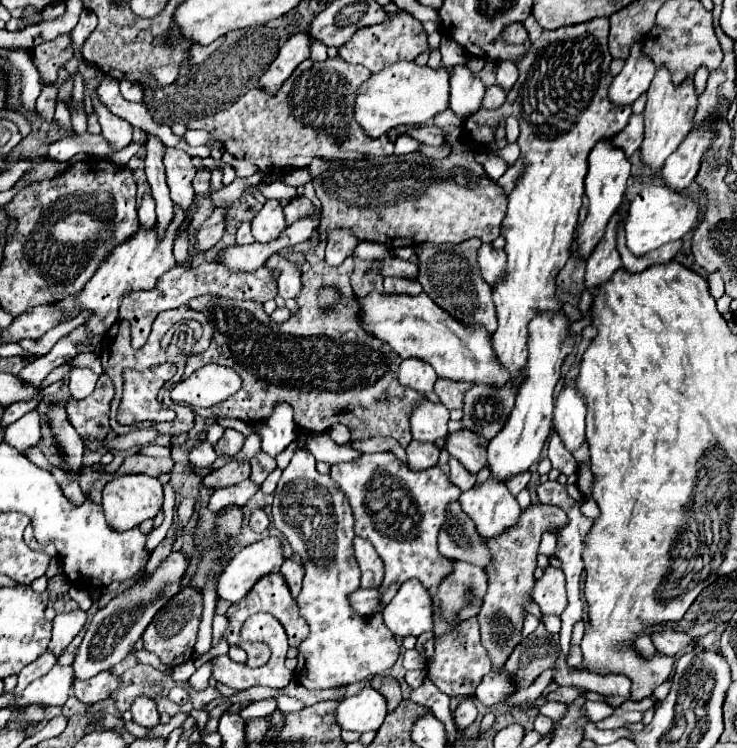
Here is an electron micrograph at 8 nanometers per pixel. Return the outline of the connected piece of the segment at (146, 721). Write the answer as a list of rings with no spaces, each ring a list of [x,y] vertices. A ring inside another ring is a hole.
[[[146,695],[136,697],[136,701],[130,707],[130,713],[132,713],[132,721],[138,723],[138,725],[156,727],[160,723],[156,701],[150,699],[150,697],[146,697]]]

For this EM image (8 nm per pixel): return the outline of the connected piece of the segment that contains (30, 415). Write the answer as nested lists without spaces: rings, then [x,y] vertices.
[[[38,409],[28,411],[18,421],[10,423],[8,427],[2,427],[4,441],[8,445],[14,445],[20,453],[24,453],[24,451],[28,451],[32,447],[38,447],[38,443],[42,439],[40,421],[42,421],[42,413]]]

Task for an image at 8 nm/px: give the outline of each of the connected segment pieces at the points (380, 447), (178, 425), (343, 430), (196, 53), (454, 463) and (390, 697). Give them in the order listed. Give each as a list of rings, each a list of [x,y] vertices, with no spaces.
[[[374,437],[374,439],[366,439],[366,441],[350,441],[350,445],[360,451],[360,453],[376,453],[376,451],[392,451],[400,461],[406,463],[406,453],[404,449],[390,437]]]
[[[174,404],[174,411],[176,413],[176,419],[170,421],[170,423],[151,423],[145,422],[140,427],[158,427],[160,433],[168,433],[172,437],[178,437],[178,435],[188,435],[190,429],[194,427],[195,413],[188,406],[181,406]]]
[[[334,425],[334,427],[330,427],[328,429],[328,435],[330,435],[330,439],[334,441],[334,443],[338,443],[338,445],[346,445],[348,441],[350,441],[350,429],[346,427],[346,425]]]
[[[216,39],[214,43],[210,43],[210,45],[206,45],[206,47],[192,47],[192,51],[190,51],[190,61],[192,63],[202,63],[212,51],[216,51],[218,47],[222,45],[222,39]]]
[[[450,457],[450,481],[462,491],[466,491],[476,483],[476,473],[470,473],[458,459]]]
[[[378,675],[378,677],[372,677],[372,679],[370,679],[370,685],[386,697],[388,711],[396,709],[396,707],[398,707],[398,703],[402,701],[400,681],[398,681],[396,677],[384,677],[384,675]]]

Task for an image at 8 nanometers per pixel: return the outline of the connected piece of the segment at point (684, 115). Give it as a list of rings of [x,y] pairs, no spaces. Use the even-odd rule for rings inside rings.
[[[658,67],[656,77],[648,89],[648,103],[644,109],[646,133],[644,133],[644,143],[640,147],[644,163],[648,163],[652,169],[660,169],[664,165],[666,157],[678,149],[686,133],[692,129],[696,105],[698,105],[698,93],[694,79],[690,79],[690,83],[682,83],[682,87],[674,87],[674,83],[670,83],[670,71],[666,71],[666,67]]]

